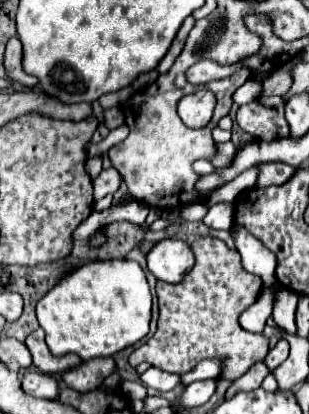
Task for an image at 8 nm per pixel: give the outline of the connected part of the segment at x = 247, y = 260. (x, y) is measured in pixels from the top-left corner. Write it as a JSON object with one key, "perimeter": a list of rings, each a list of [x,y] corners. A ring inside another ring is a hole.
{"perimeter":[[[233,224],[231,236],[235,240],[235,248],[241,254],[243,268],[251,274],[257,274],[263,278],[263,284],[269,286],[275,282],[275,264],[277,258],[275,254],[269,252],[255,236],[251,236],[241,224]]]}

